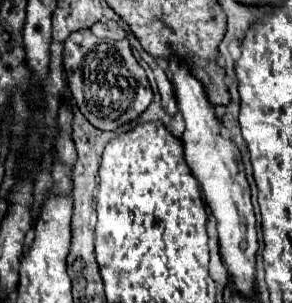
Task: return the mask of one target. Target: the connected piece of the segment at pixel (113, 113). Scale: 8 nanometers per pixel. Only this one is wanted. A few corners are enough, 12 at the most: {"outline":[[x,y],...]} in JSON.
{"outline":[[100,20],[64,46],[94,128],[118,130],[154,94],[124,28]]}

